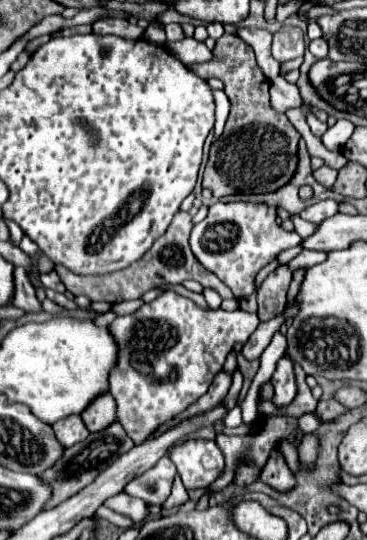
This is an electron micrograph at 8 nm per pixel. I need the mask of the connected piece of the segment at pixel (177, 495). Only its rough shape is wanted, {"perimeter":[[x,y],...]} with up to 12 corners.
{"perimeter":[[177,476],[173,492],[161,508],[171,510],[189,500],[187,488]]}

